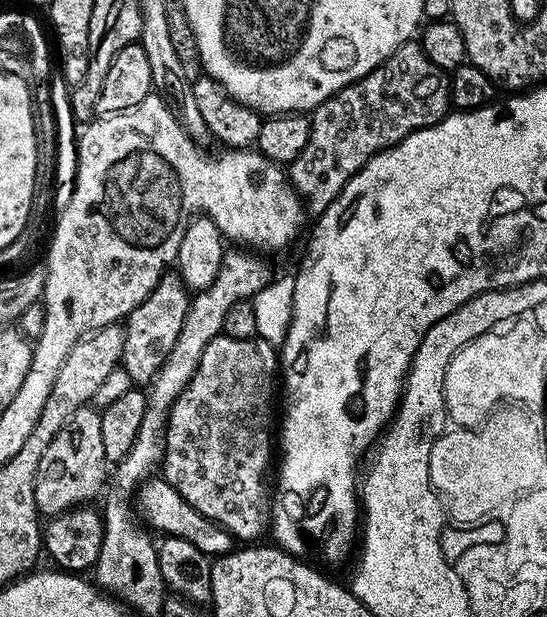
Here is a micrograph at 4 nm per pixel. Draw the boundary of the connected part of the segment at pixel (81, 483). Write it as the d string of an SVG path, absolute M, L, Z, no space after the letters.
M92 406L74 410L66 426L62 426L62 430L54 434L50 446L46 446L42 462L38 462L38 474L34 482L36 511L45 517L53 518L87 505L100 491L105 491L109 476L110 465L106 458L106 450L102 447L102 422L99 411Z

